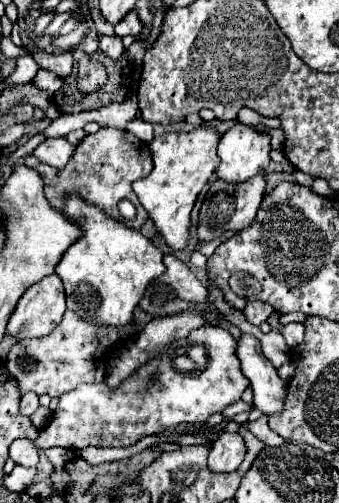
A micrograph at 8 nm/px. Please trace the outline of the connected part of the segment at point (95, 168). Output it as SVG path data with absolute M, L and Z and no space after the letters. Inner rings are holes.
M102 127L98 133L86 135L76 145L76 151L70 157L68 165L62 167L62 169L50 167L50 165L42 163L40 159L36 159L34 155L28 155L24 159L24 165L32 167L32 169L36 169L40 173L40 177L44 181L44 195L46 195L48 203L52 205L52 209L56 209L60 213L64 213L66 195L76 193L76 195L80 195L82 201L100 207L108 217L120 221L122 225L126 225L126 227L130 227L134 231L140 231L140 227L148 219L146 209L140 205L138 197L132 191L132 183L136 179L146 177L152 171L152 155L148 151L148 145L144 141L140 141L138 137L134 137L130 131ZM120 199L130 199L136 205L138 215L136 215L134 221L128 221L128 219L120 217L120 213L118 213L118 201Z

